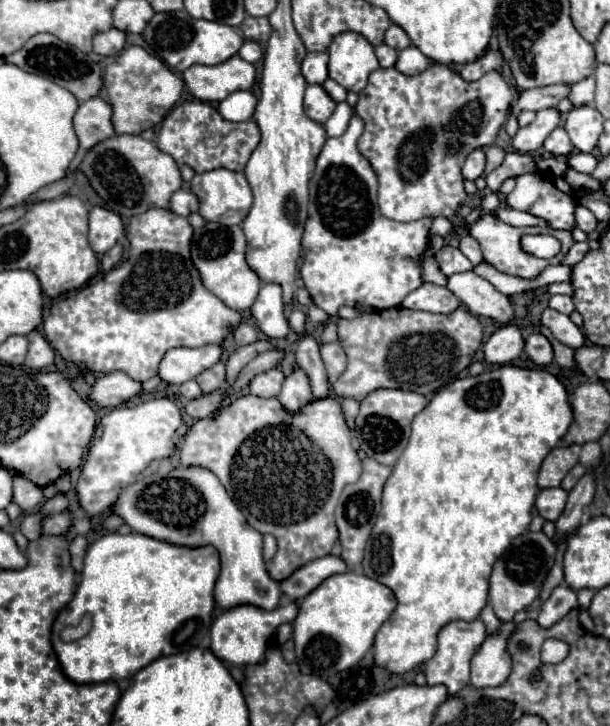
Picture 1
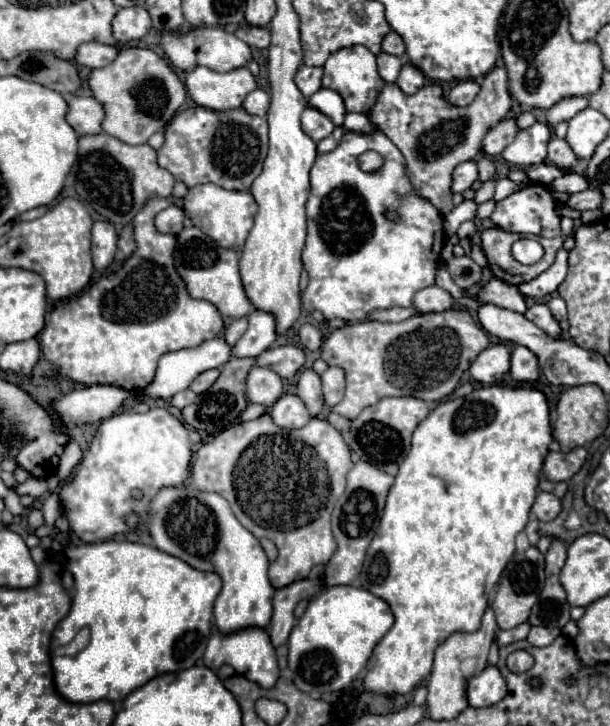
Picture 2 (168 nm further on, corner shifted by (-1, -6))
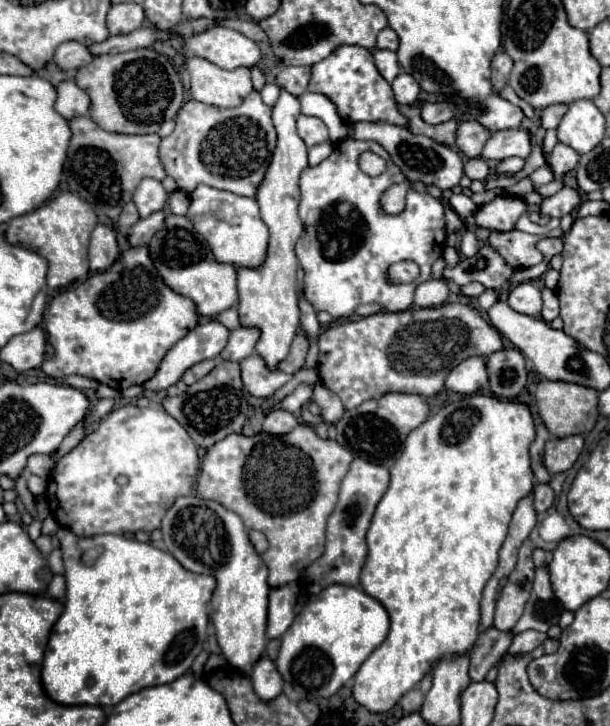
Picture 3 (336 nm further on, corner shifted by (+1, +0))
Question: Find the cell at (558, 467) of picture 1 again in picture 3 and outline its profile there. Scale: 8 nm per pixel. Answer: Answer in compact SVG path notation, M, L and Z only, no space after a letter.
M582 436L550 438L550 440L546 442L544 466L548 468L550 474L566 472L566 470L572 468L574 462L578 460L582 448L584 448L584 438L582 438Z

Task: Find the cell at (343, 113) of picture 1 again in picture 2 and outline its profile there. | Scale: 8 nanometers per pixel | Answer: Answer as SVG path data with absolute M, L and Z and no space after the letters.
M334 128L334 132L332 132L328 138L324 138L322 142L318 142L318 154L332 152L332 150L338 146L342 134L344 134L344 128Z

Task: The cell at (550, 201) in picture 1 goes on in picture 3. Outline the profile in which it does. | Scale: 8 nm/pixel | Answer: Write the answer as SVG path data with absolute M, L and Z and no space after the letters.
M496 196L486 206L476 212L476 224L488 230L512 230L522 214L526 214L528 204L518 196Z

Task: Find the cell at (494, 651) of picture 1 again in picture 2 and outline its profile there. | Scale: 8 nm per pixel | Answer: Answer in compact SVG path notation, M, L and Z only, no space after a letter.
M496 666L484 668L468 682L468 704L472 708L488 708L506 696L506 682Z

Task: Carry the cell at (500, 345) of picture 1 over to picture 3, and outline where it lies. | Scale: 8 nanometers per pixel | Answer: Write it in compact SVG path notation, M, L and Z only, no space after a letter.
M470 356L462 360L446 378L446 388L458 394L474 394L488 384L486 356Z

